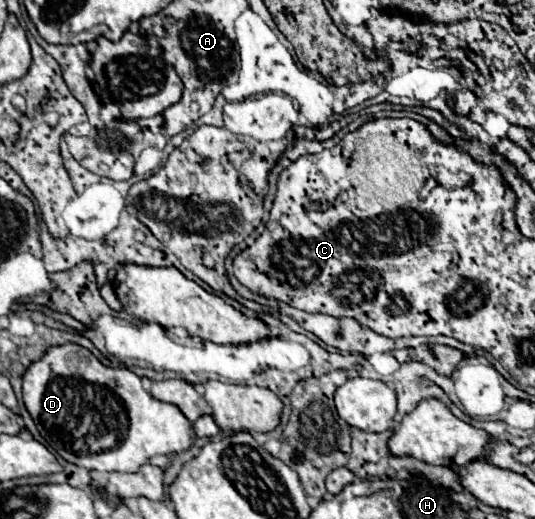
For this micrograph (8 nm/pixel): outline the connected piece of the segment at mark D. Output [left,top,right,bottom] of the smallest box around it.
[22,344,194,472]

